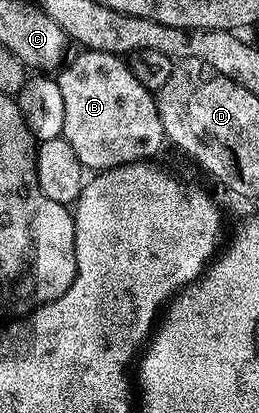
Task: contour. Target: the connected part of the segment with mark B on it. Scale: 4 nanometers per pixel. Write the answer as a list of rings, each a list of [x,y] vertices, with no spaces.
[[[80,50],[79,57],[58,74],[61,97],[65,97],[62,138],[73,145],[84,168],[98,173],[128,163],[150,160],[165,143],[155,95],[141,85],[118,54]]]

